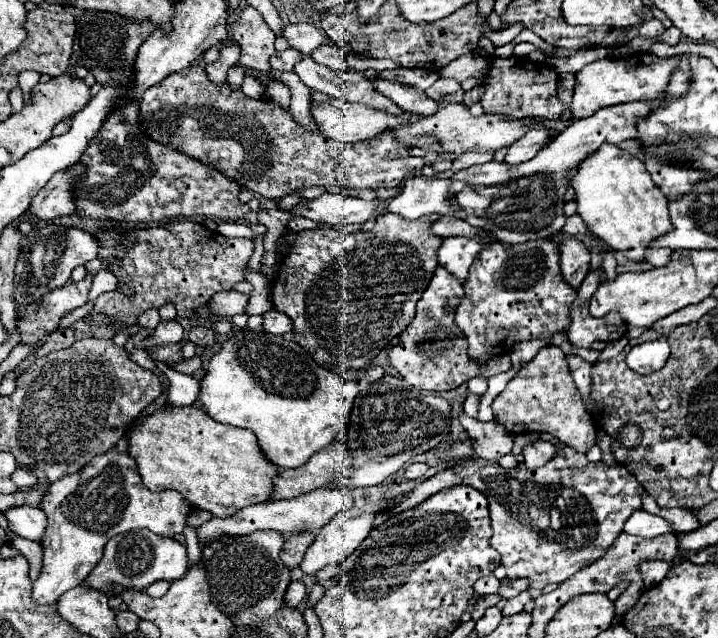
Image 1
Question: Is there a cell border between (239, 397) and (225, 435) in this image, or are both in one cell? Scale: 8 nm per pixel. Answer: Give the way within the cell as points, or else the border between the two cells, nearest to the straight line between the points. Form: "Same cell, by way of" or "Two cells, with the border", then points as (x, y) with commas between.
Two cells, with the border (199, 405), (207, 412), (211, 419), (216, 420), (220, 424), (237, 426), (238, 428), (245, 428), (254, 432), (262, 451)

